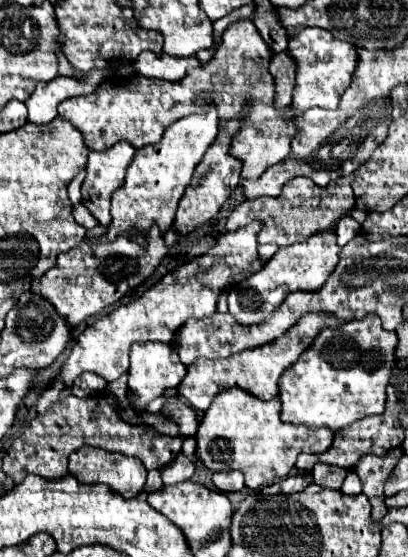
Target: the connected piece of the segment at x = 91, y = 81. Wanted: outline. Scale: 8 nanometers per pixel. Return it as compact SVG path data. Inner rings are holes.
M91 70L85 74L85 82L77 82L73 78L55 78L53 82L37 84L33 94L25 100L29 120L35 124L45 124L53 120L59 102L79 94L91 94L103 80L105 80L103 70Z

